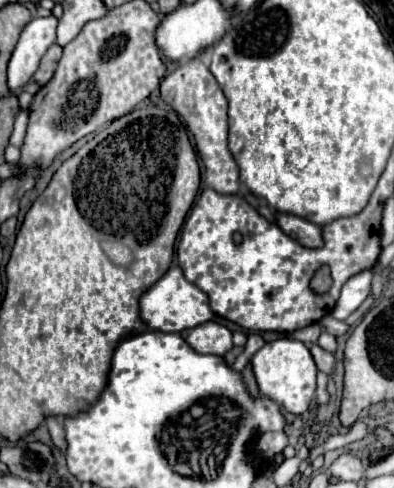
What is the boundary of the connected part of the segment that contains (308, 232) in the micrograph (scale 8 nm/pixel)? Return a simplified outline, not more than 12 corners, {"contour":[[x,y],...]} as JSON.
{"contour":[[277,214],[277,224],[305,248],[325,244],[321,226],[291,214]]}

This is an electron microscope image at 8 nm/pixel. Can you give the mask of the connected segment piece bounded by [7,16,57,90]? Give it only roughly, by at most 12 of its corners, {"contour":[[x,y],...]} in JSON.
{"contour":[[33,18],[7,68],[9,88],[21,88],[55,44],[57,18]]}

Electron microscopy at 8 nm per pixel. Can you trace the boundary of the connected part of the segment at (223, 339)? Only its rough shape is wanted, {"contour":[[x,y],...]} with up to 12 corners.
{"contour":[[217,322],[187,328],[181,336],[199,354],[223,356],[231,330]]}

